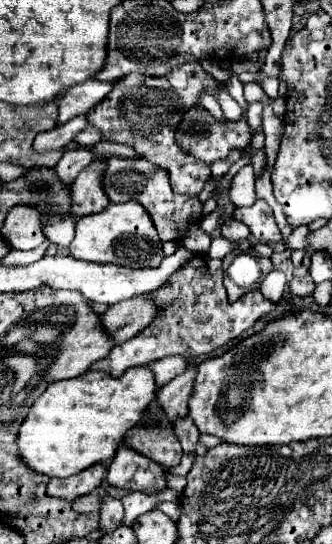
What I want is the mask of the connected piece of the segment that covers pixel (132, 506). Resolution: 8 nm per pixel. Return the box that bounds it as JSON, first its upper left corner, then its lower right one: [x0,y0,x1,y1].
[122,489,176,525]

